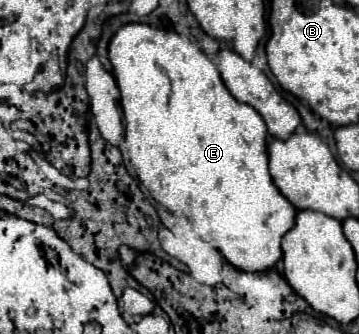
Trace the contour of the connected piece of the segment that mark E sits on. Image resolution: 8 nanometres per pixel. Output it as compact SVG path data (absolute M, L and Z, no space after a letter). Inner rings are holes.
M129 22L115 32L107 50L121 92L119 102L125 116L129 162L141 184L159 204L188 217L186 234L200 236L203 232L213 244L223 244L213 248L221 256L221 262L225 256L239 270L273 268L281 258L281 236L293 226L297 208L277 190L269 176L267 128L261 114L253 106L235 100L223 86L215 64L175 30Z

